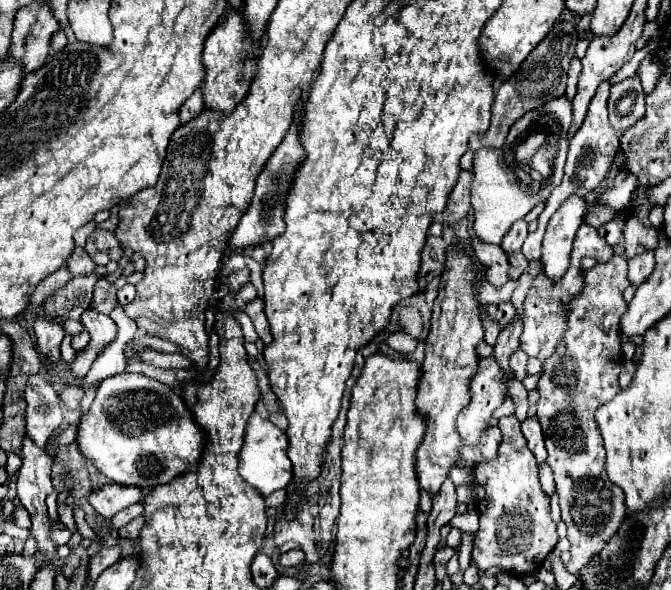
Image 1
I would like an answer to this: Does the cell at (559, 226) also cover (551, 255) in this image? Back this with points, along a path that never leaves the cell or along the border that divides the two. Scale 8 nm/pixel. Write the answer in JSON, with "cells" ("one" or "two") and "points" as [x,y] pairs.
{"cells":"one","points":[[554,241]]}

